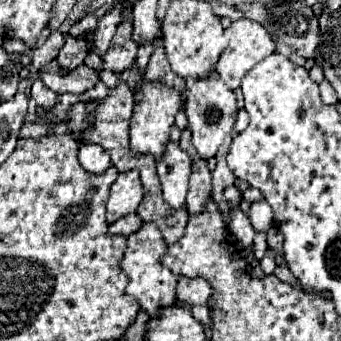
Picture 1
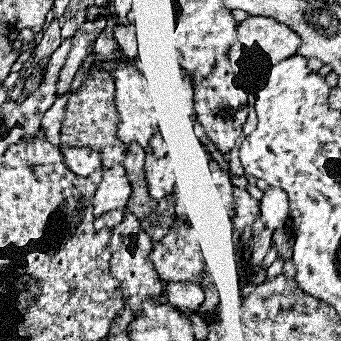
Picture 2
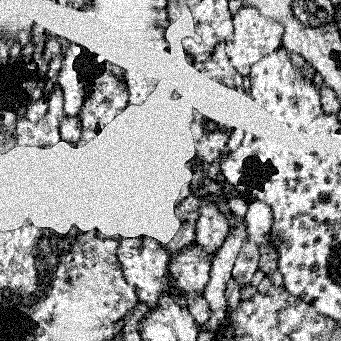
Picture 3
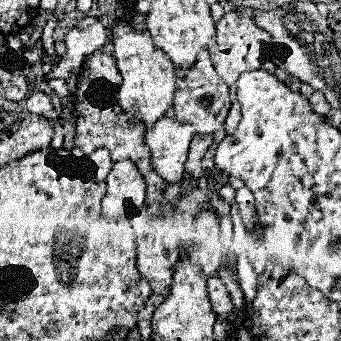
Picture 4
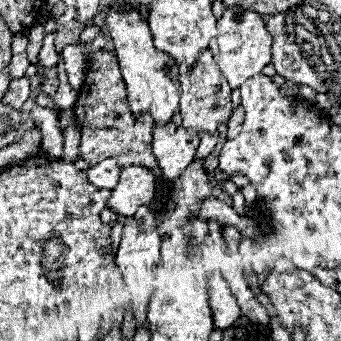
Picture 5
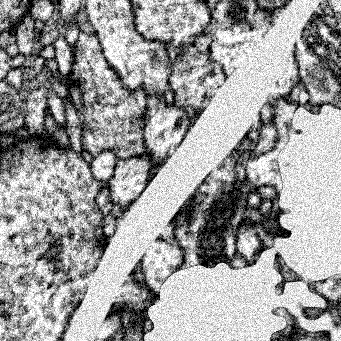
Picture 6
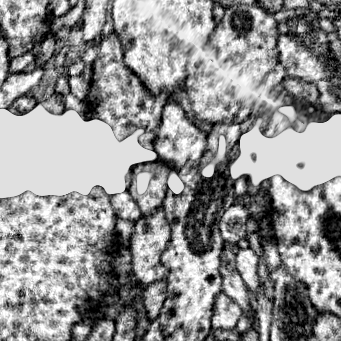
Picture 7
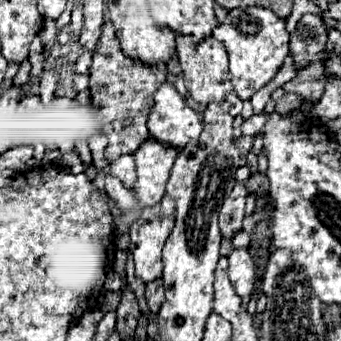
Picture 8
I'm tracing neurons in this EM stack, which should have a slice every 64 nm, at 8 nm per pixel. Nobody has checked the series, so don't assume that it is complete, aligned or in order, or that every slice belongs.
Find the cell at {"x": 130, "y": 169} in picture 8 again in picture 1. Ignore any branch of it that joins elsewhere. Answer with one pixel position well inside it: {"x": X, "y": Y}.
{"x": 96, "y": 160}

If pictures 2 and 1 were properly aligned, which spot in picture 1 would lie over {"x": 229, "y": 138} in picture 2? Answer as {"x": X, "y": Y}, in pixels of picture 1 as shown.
{"x": 216, "y": 137}

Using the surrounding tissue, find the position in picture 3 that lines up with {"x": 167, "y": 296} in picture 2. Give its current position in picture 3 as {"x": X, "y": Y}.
{"x": 176, "y": 304}

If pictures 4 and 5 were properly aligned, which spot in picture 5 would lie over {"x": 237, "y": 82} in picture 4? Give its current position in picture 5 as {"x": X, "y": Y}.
{"x": 238, "y": 83}

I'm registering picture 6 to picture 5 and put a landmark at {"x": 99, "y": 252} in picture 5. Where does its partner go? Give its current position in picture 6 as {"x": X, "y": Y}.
{"x": 97, "y": 245}

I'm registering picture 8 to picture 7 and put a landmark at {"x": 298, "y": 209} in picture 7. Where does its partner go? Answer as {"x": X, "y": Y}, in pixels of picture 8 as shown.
{"x": 291, "y": 195}

